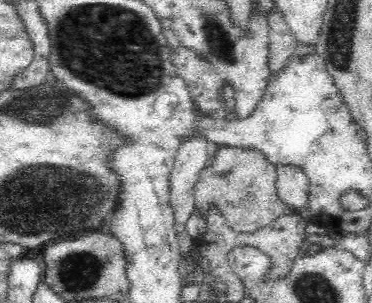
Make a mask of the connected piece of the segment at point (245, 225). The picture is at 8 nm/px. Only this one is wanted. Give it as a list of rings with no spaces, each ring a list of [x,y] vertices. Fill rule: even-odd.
[[[209,145],[206,161],[195,185],[194,208],[202,219],[207,218],[210,210],[218,210],[234,231],[252,233],[275,219],[299,215],[300,209],[284,203],[278,197],[276,180],[275,165],[268,161],[264,152],[244,147]]]

